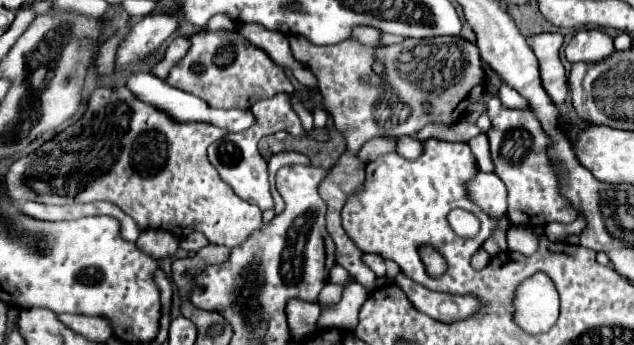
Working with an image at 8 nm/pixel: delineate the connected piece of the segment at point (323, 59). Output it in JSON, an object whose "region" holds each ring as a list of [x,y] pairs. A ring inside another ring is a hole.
{"region":[[[291,35],[291,51],[295,61],[307,67],[321,89],[325,107],[331,111],[335,127],[347,141],[345,153],[329,169],[327,179],[319,185],[319,195],[327,203],[327,231],[335,241],[337,263],[343,265],[351,277],[367,287],[375,289],[375,273],[361,261],[363,251],[351,243],[341,227],[341,209],[347,197],[361,189],[365,181],[365,165],[357,153],[365,141],[373,137],[413,137],[425,123],[451,123],[457,117],[457,107],[469,97],[477,85],[485,85],[485,71],[481,67],[479,49],[475,43],[463,37],[433,37],[433,39],[407,39],[401,45],[381,47],[387,79],[379,79],[371,71],[371,61],[365,61],[365,51],[371,47],[359,47],[357,41],[343,41],[337,45],[313,45],[303,37]],[[423,103],[431,103],[431,111],[423,111]]]}

